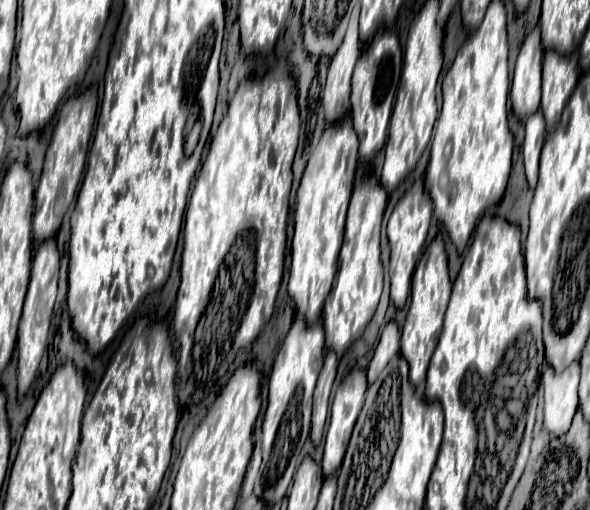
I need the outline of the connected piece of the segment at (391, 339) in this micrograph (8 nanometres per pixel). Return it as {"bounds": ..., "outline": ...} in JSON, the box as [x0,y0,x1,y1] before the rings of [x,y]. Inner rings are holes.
{"bounds":[368,321,400,383],"outline":[[[390,321],[384,331],[380,333],[380,341],[376,345],[374,357],[368,365],[368,383],[372,383],[378,373],[386,367],[386,363],[400,351],[400,331],[396,327],[396,321]]]}

